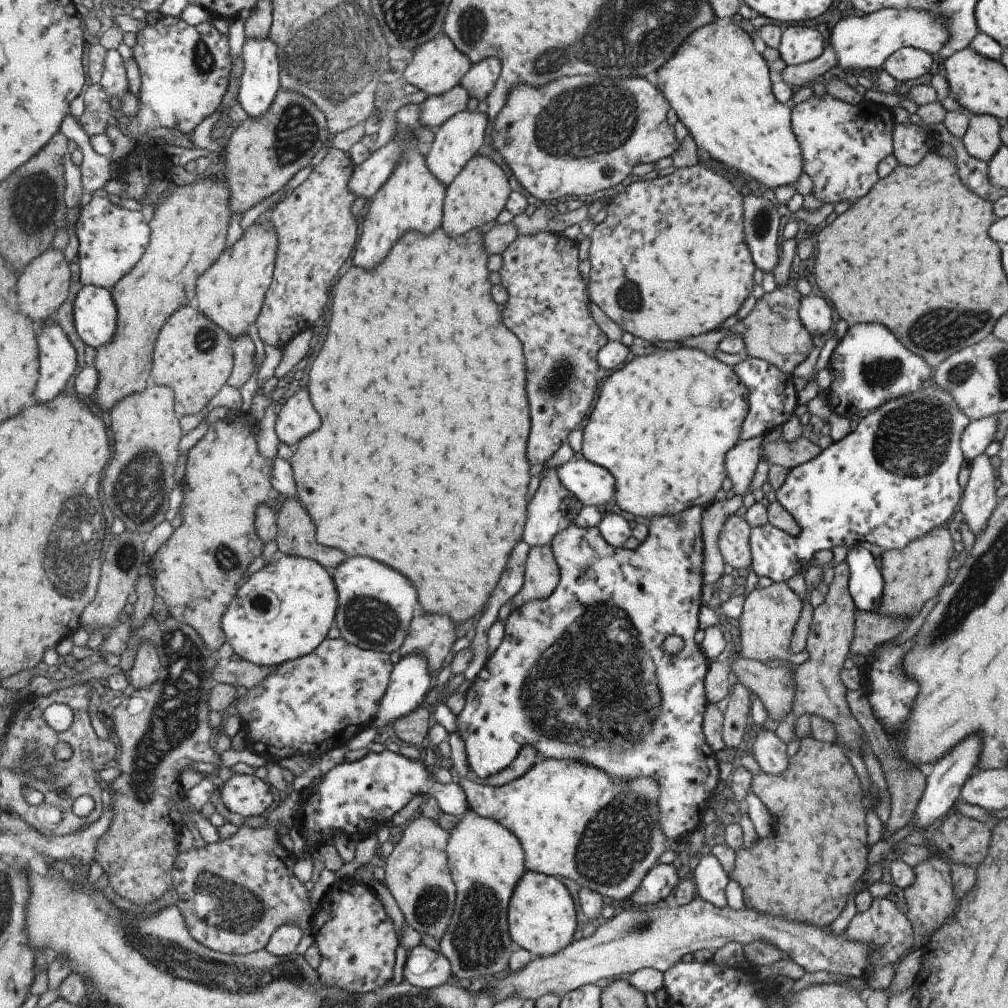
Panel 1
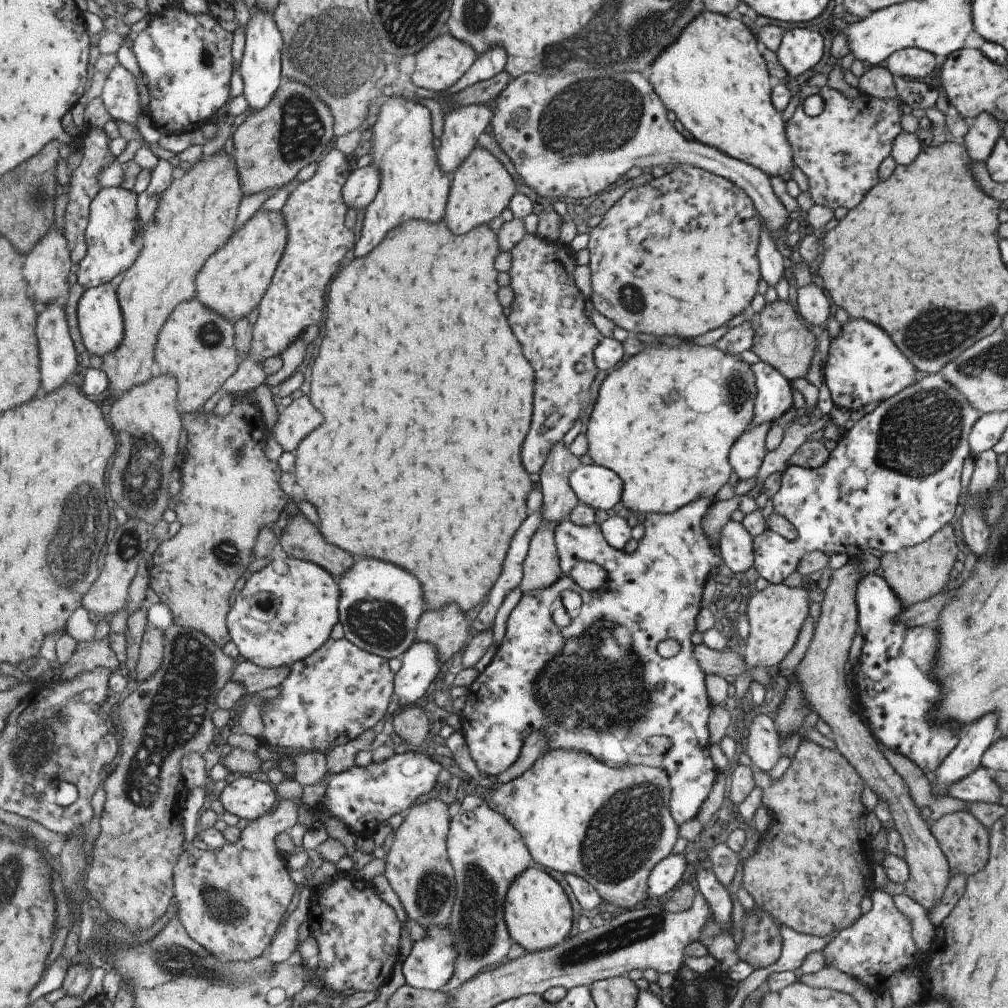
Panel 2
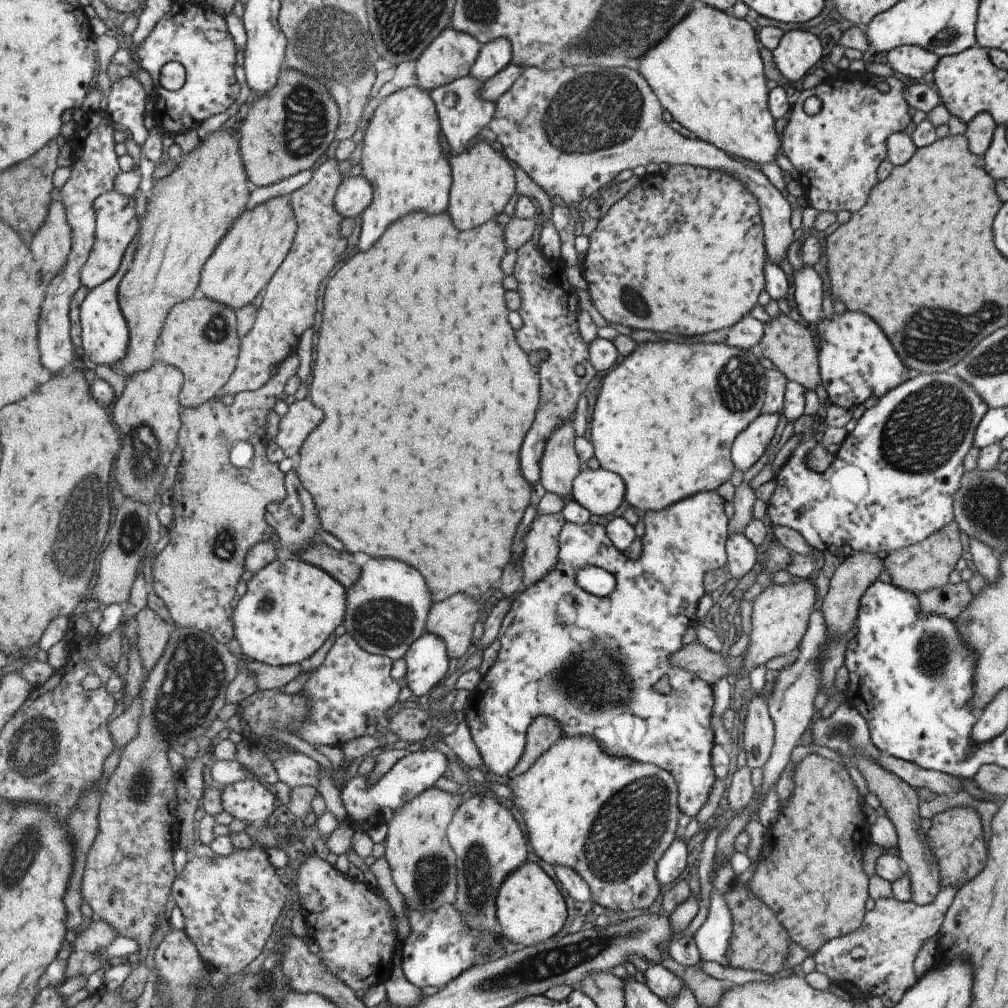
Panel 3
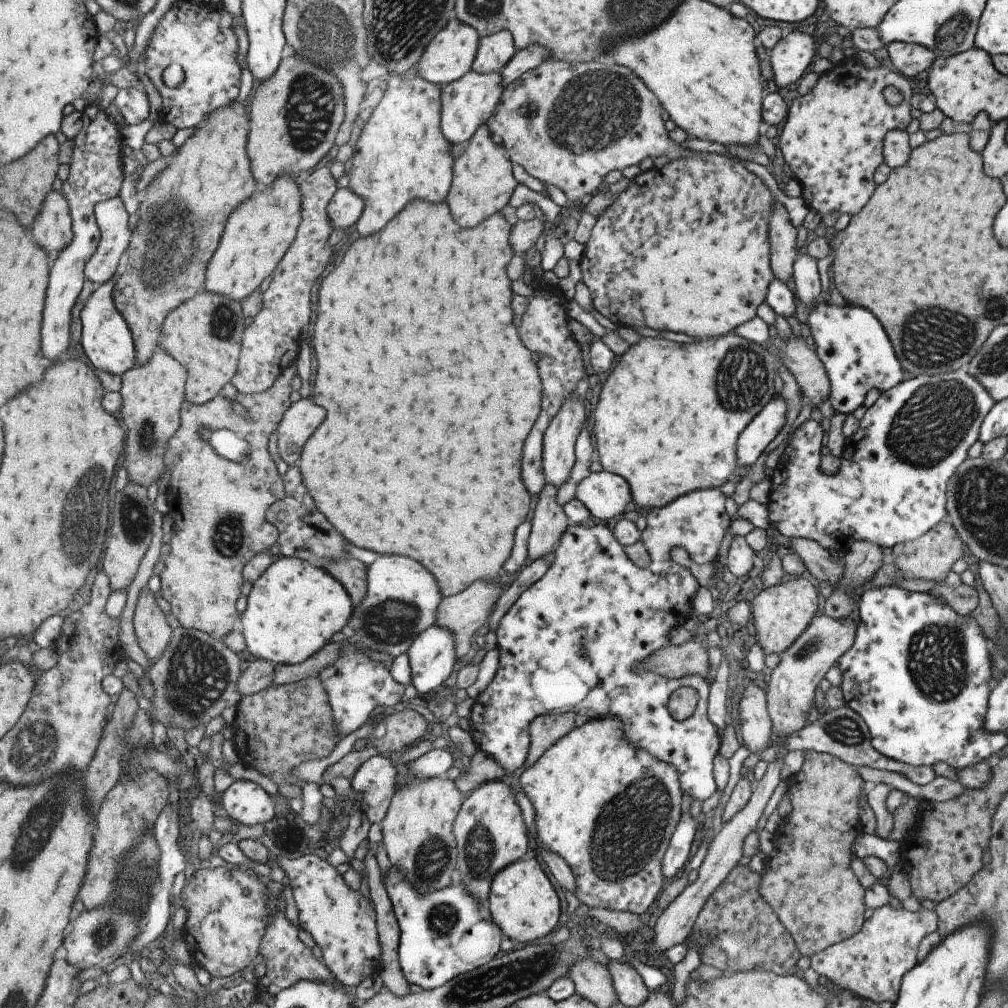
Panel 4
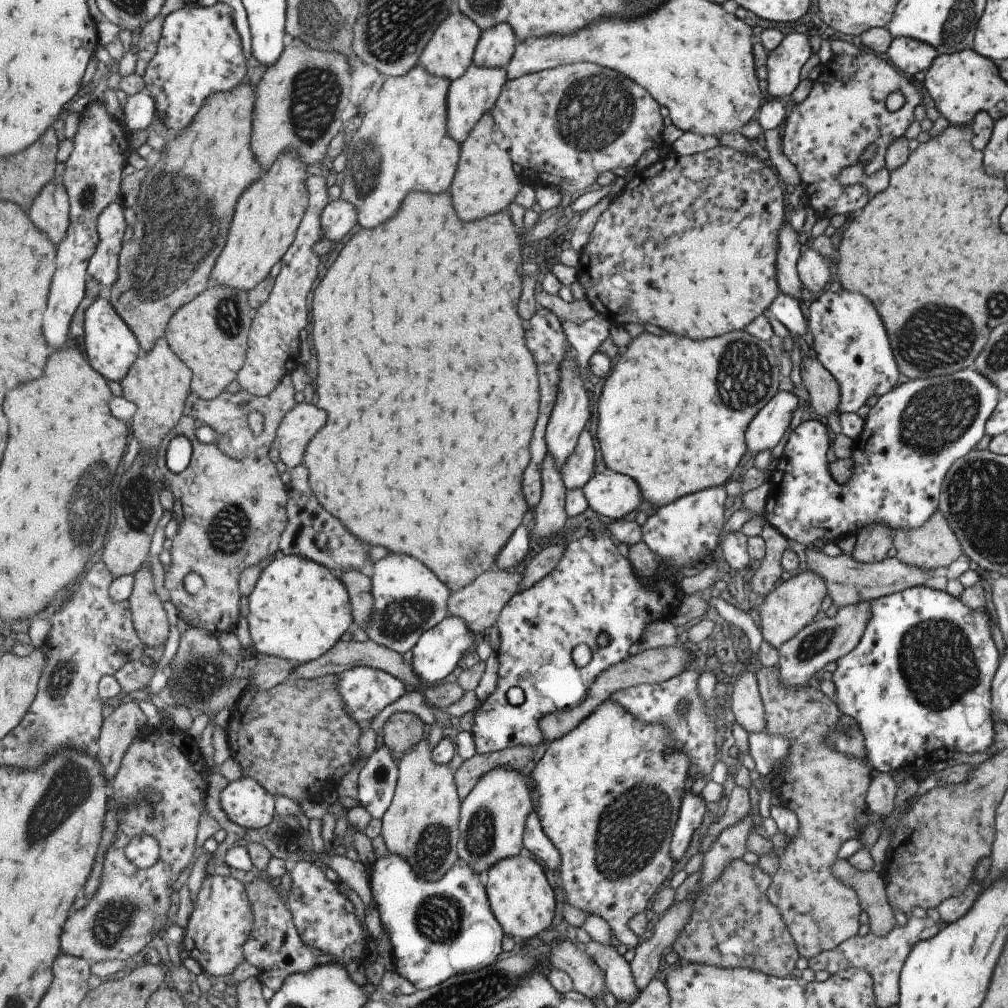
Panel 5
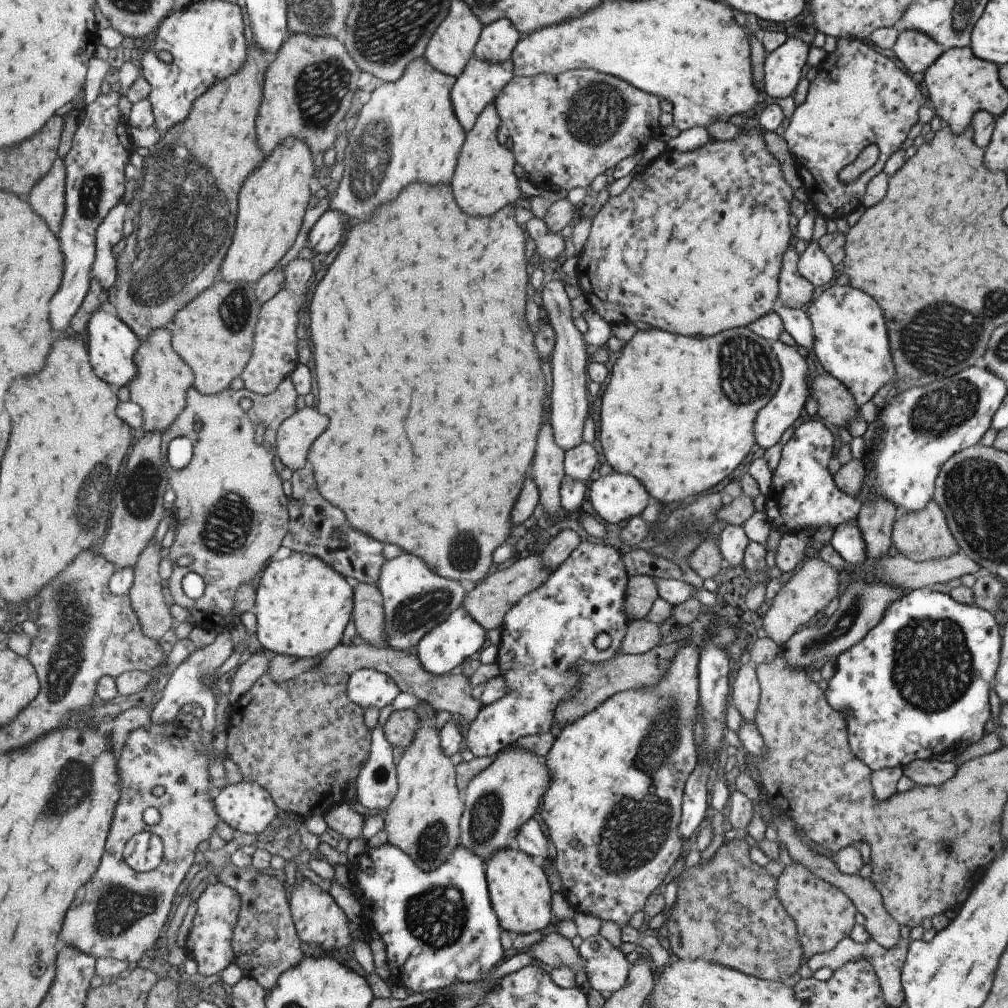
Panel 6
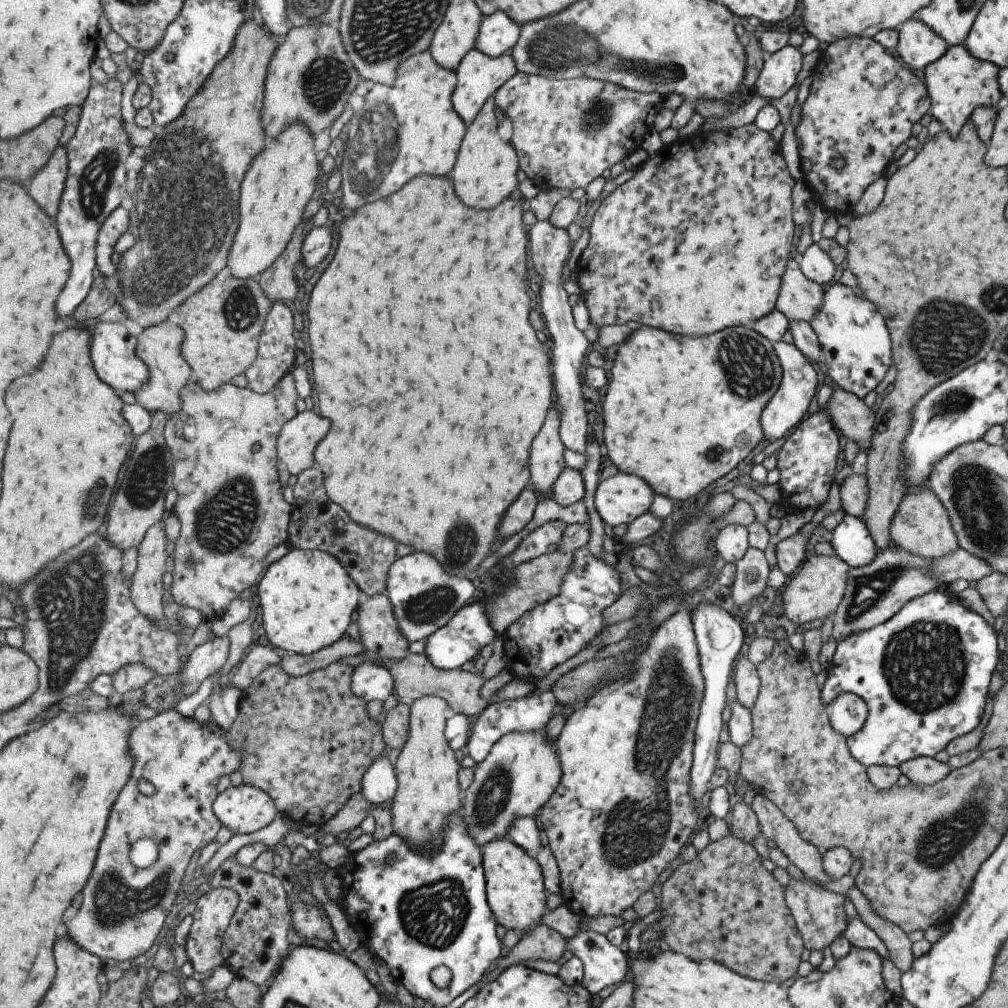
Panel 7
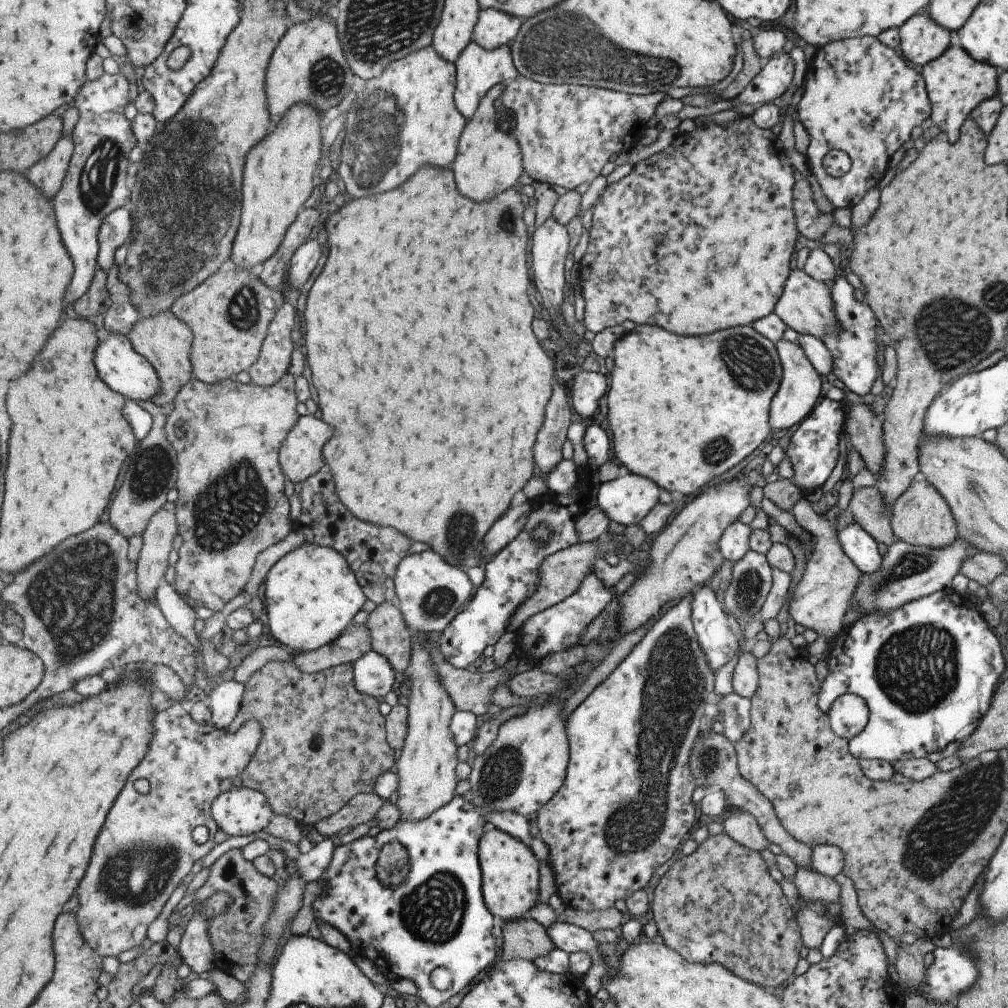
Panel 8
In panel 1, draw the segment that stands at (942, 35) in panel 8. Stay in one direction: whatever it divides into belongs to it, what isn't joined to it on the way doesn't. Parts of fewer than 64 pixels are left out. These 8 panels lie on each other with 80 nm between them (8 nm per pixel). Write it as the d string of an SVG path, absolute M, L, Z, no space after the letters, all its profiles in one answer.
M901 47L890 54L882 64L882 69L897 82L915 80L929 73L931 64L938 62L937 57L913 47Z

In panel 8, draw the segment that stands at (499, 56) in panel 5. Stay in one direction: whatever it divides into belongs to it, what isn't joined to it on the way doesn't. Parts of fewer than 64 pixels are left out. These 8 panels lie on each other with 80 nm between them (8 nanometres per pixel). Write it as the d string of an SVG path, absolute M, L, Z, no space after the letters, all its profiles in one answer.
M480 9L471 40L484 49L506 45L519 30L522 19L495 9Z

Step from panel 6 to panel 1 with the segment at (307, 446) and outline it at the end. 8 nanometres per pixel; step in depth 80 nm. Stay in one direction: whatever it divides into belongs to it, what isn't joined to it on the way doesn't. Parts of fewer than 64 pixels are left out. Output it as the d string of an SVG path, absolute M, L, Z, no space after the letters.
M301 390L281 402L275 424L279 442L294 449L297 442L321 428L321 416L309 398L309 392Z

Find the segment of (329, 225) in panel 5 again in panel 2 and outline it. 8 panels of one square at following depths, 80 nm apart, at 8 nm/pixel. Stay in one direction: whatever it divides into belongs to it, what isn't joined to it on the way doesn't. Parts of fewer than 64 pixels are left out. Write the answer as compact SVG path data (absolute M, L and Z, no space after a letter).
M375 162L364 168L357 168L345 184L345 204L357 210L367 209L379 194L379 188L381 188L381 170Z

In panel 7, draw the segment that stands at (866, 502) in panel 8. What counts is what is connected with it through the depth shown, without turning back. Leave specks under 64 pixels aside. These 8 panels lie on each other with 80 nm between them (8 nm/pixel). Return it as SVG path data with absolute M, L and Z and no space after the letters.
M851 472L838 489L840 506L845 514L861 519L868 500L866 476L858 476Z

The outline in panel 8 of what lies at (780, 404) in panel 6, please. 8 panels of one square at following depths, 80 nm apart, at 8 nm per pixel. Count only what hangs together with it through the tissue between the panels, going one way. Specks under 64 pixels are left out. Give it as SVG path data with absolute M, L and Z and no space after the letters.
M779 339L774 342L776 353L778 354L780 365L782 366L782 377L771 397L769 407L769 422L773 429L783 430L783 428L791 430L799 424L819 402L823 396L824 383L820 379L820 374L813 368L809 359L802 353L800 346L796 341L787 341Z

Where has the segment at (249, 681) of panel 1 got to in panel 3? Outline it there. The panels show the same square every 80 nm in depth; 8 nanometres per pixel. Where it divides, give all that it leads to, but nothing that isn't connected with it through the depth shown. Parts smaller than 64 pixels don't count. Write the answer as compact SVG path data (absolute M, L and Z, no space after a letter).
M253 661L245 666L245 670L253 672L257 676L257 686L260 690L279 689L287 686L289 682L295 680L306 668L306 663L283 666L269 666L261 662Z

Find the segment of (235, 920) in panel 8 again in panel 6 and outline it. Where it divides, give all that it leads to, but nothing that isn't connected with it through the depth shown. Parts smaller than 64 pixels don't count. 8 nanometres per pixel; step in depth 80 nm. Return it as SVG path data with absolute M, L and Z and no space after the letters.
M228 860L220 871L218 881L237 889L243 900L235 938L232 940L236 958L234 962L245 975L255 978L266 991L270 992L286 970L305 958L303 956L305 948L293 922L287 892L275 875L261 874L253 865L239 868L231 860Z

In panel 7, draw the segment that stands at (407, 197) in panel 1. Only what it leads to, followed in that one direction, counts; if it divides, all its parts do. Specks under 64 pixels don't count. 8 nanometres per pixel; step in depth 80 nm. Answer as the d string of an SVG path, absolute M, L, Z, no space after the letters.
M425 49L425 52L411 56L405 60L405 64L397 66L397 80L391 86L377 84L368 91L364 107L355 112L350 120L347 151L340 166L343 172L343 202L351 210L375 202L385 194L397 192L417 174L445 176L451 170L467 127L452 107L451 95L455 85L454 71L437 64L428 49Z

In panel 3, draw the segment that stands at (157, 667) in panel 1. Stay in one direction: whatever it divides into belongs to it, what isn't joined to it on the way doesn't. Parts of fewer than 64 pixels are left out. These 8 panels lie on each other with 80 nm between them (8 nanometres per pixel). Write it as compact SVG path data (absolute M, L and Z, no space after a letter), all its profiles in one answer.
M145 607L138 615L137 646L145 670L150 670L159 662L171 639L170 624L155 610Z

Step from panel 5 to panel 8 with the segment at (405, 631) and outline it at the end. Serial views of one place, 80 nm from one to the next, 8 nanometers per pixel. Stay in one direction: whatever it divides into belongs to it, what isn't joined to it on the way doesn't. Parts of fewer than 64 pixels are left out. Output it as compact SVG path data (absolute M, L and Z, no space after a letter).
M427 552L407 554L396 566L394 591L397 608L411 634L443 631L451 619L467 604L473 594L473 586L465 569L450 565L438 554Z

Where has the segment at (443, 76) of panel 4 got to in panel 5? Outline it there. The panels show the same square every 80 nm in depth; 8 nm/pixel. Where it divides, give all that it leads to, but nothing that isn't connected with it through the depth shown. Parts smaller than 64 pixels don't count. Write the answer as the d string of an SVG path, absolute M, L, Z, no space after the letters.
M453 12L445 18L445 24L441 24L441 28L436 28L435 36L424 47L425 52L420 55L418 63L432 75L452 81L461 76L472 63L472 54L479 37L479 27L472 20L459 12Z

